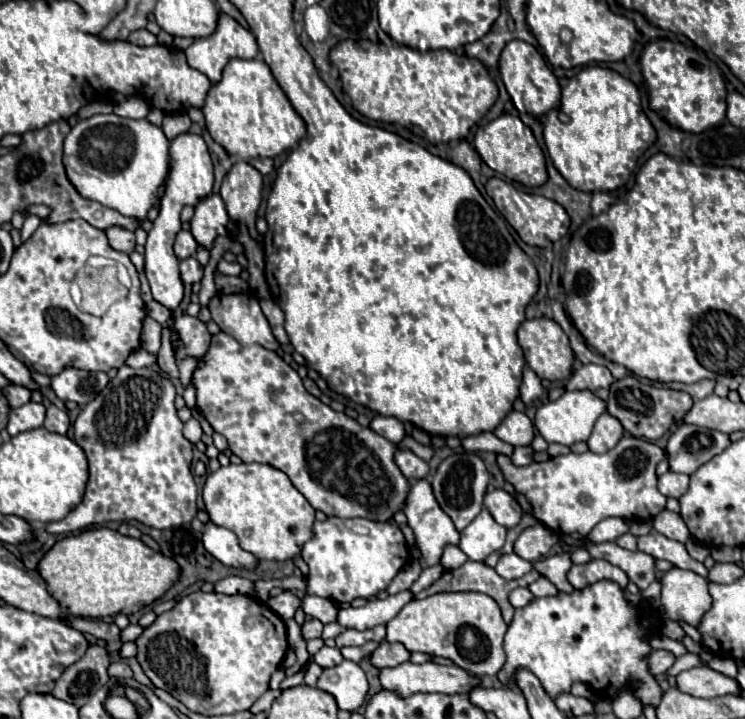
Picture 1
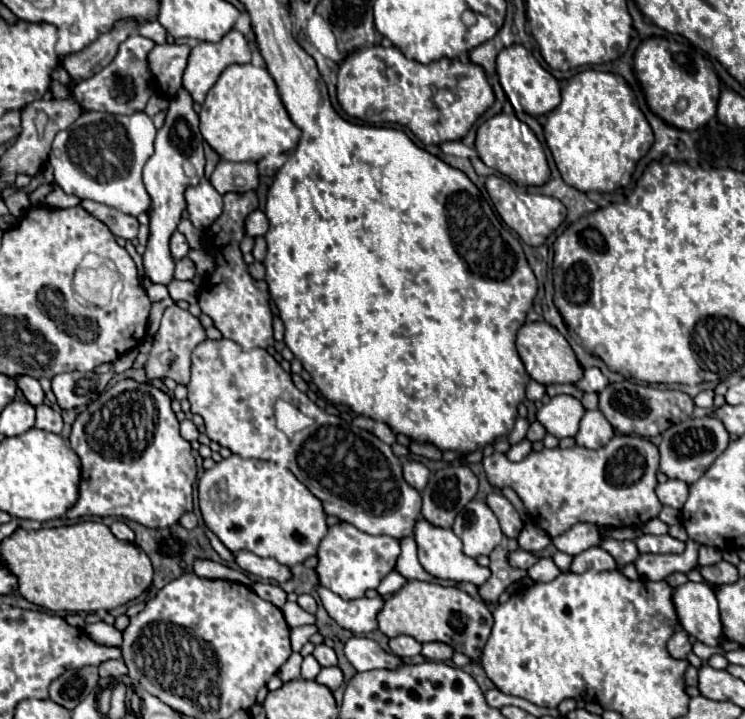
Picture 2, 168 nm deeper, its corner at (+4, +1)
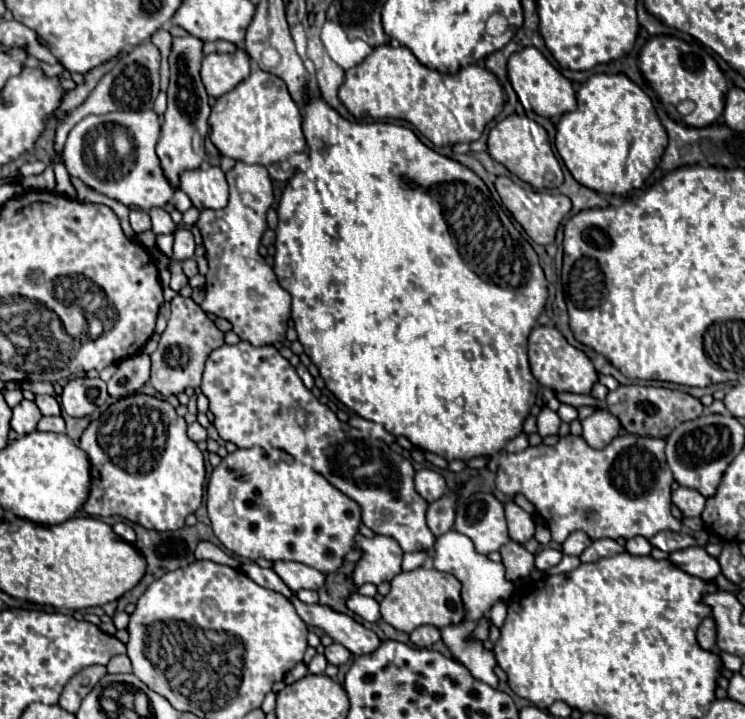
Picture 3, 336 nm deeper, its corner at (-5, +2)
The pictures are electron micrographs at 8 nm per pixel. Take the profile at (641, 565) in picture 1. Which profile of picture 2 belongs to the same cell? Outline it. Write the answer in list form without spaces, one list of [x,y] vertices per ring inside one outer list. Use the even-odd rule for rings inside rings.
[[[692,539],[686,541],[686,551],[680,555],[652,555],[652,553],[642,553],[638,555],[638,559],[634,561],[636,571],[642,579],[648,581],[662,581],[664,577],[668,577],[674,571],[680,573],[688,573],[690,569],[698,567],[698,543],[694,543]]]

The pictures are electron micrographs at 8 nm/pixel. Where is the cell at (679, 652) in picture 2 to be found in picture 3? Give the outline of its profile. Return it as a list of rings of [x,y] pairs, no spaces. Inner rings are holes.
[[[709,616],[701,622],[699,630],[697,630],[697,640],[699,646],[705,650],[713,650],[715,648],[715,638],[717,638],[717,628],[715,628],[715,620]]]

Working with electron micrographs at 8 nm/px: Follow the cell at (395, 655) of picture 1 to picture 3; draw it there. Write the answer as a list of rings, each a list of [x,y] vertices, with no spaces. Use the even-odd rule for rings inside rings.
[[[419,626],[411,632],[411,640],[419,648],[431,648],[441,638],[441,632],[435,626]]]

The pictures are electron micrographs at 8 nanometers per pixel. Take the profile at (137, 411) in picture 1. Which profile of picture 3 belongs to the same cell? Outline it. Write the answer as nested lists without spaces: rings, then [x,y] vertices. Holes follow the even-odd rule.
[[[145,394],[117,400],[87,426],[81,436],[81,448],[91,460],[91,494],[83,506],[87,514],[121,516],[147,530],[167,532],[183,528],[187,514],[193,514],[202,504],[206,481],[203,453],[187,438],[185,420],[177,416],[175,408],[165,400]]]

